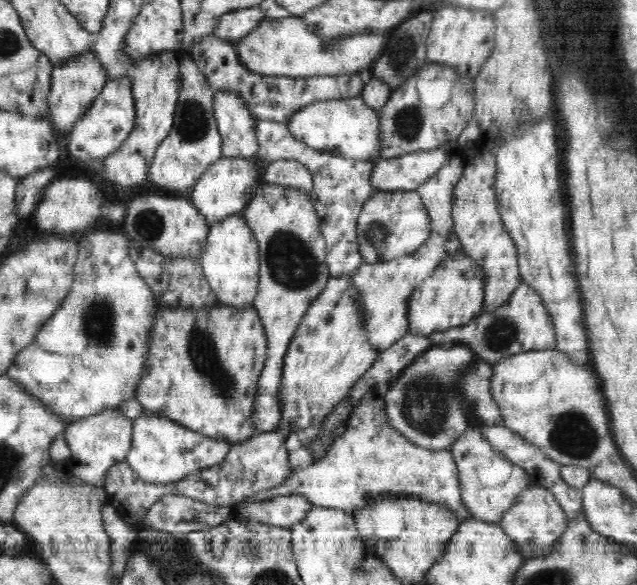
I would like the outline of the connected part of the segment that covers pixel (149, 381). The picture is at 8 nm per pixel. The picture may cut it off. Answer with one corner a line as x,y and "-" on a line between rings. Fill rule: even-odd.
221,304
212,309
157,309
148,336
148,357
134,398
144,413
178,422
210,438
224,438
230,445
258,434
253,427
258,381
267,361
267,339
256,308
240,309

